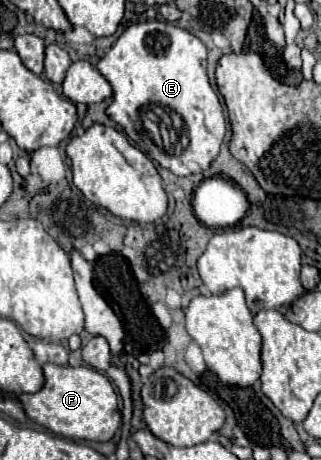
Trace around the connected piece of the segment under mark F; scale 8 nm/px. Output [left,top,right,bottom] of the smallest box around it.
[17,365,121,441]

